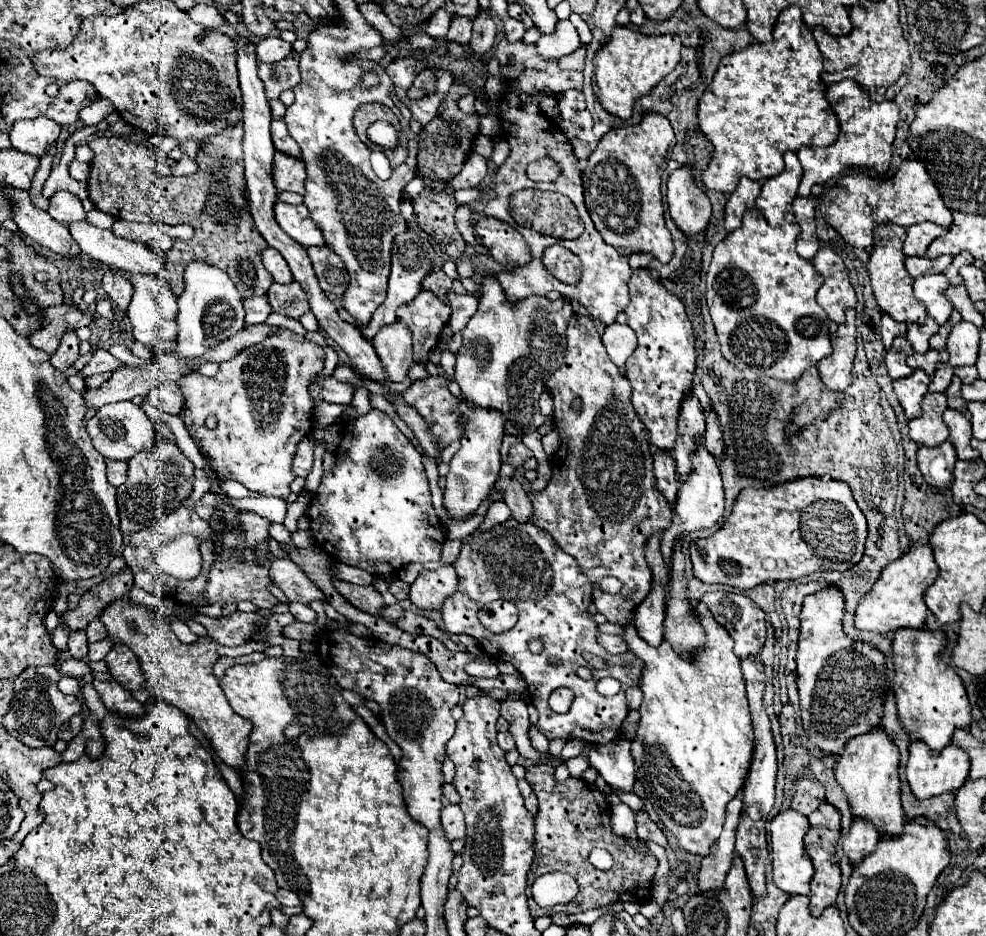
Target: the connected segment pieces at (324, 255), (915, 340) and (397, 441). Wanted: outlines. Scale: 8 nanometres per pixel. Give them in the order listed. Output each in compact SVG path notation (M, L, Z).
M309 246L307 254L313 262L313 268L323 292L337 298L343 296L349 284L349 274L345 270L343 260L337 254L333 254L331 248L327 246Z
M927 318L921 326L909 324L907 326L907 340L915 352L925 354L929 350L929 338L939 330L939 324L933 318Z
M371 410L365 416L345 420L335 468L323 476L307 512L317 544L343 564L367 570L373 576L395 576L399 568L409 562L439 560L445 532L431 504L429 482L421 458L423 454L383 410Z

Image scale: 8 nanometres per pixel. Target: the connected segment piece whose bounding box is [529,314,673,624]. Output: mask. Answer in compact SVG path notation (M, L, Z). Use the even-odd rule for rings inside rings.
M571 316L567 326L565 364L559 370L555 370L553 376L547 380L547 392L555 400L553 418L559 432L559 450L555 452L557 462L551 462L553 476L547 482L545 490L529 494L533 504L531 522L541 530L549 532L553 540L561 546L561 550L571 554L579 562L583 574L595 586L593 602L597 610L609 622L625 624L631 612L637 608L637 604L647 596L651 588L651 570L645 562L643 546L653 532L661 532L671 524L673 510L669 500L657 488L647 430L643 422L639 422L639 416L631 406L631 384L627 382L627 376L621 374L619 366L613 364L613 360L605 352L597 326L589 316ZM573 398L583 400L581 412L575 412L571 408ZM607 576L619 578L619 582L623 584L619 594L607 594L599 588L599 582Z

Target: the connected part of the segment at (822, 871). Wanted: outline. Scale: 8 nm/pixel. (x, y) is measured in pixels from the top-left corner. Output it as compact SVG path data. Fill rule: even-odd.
M823 802L811 816L809 816L809 830L805 834L805 850L811 856L811 862L815 866L815 876L811 880L811 914L819 916L827 906L835 904L835 898L839 894L841 888L841 872L839 872L839 864L835 862L835 852L837 852L837 842L841 838L841 814L835 806Z

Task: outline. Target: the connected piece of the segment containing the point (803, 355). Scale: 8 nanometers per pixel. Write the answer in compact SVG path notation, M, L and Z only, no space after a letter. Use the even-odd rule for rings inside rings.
M747 210L743 214L743 224L715 246L713 260L707 270L707 306L723 356L739 370L759 366L759 372L781 382L795 382L807 368L831 354L829 318L815 302L823 276L813 268L811 262L799 258L795 252L797 234L797 224L769 226L761 212Z

